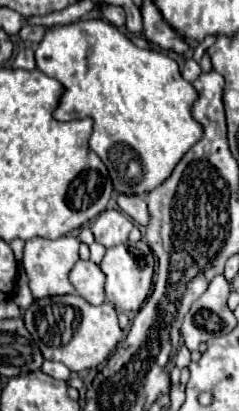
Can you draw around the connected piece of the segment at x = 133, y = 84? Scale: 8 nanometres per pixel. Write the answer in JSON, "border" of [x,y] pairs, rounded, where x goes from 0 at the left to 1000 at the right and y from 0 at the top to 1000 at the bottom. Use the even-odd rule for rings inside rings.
{"border":[[[389,44],[280,63],[222,63],[155,107],[146,146],[172,175],[272,209],[272,229],[230,268],[230,287],[255,297],[356,282],[389,287],[397,302],[381,326],[381,365],[456,414],[481,462],[473,477],[607,477],[623,462],[690,443],[766,375],[841,341],[849,307],[799,277],[799,258],[833,229],[799,200],[774,200],[741,151],[649,117],[573,117],[515,78],[439,49]]]}

